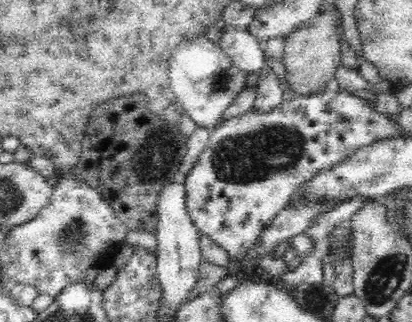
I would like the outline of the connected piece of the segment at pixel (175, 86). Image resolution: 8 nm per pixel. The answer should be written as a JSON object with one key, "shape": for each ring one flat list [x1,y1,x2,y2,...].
{"shape":[[194,37,175,46,169,58,169,81,173,93,197,125,213,129,220,114,246,87,246,76,234,67,226,51,207,37]]}

